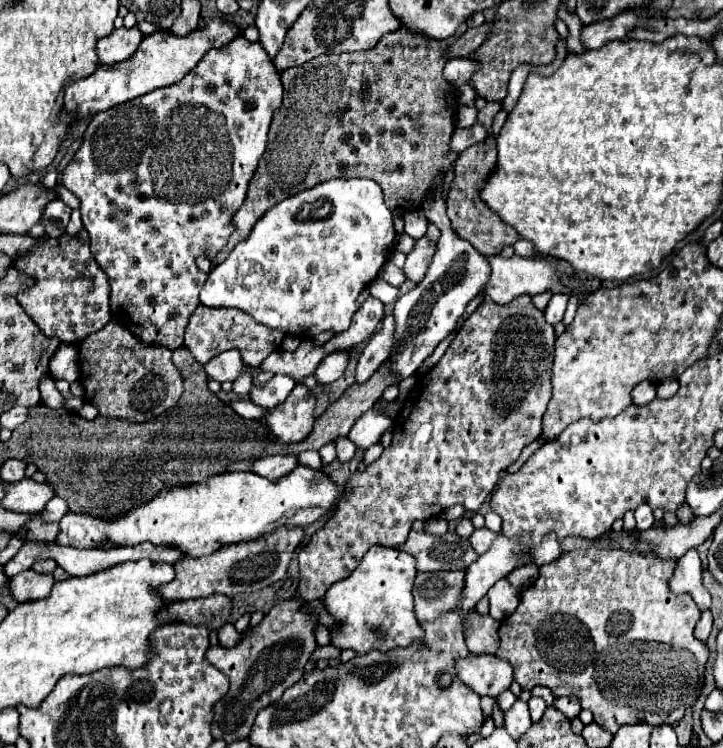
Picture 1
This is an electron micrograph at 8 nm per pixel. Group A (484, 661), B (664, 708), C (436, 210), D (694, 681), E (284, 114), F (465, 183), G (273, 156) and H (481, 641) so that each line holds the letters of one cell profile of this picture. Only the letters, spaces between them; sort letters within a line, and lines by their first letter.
A
B D
C
E G
F
H

